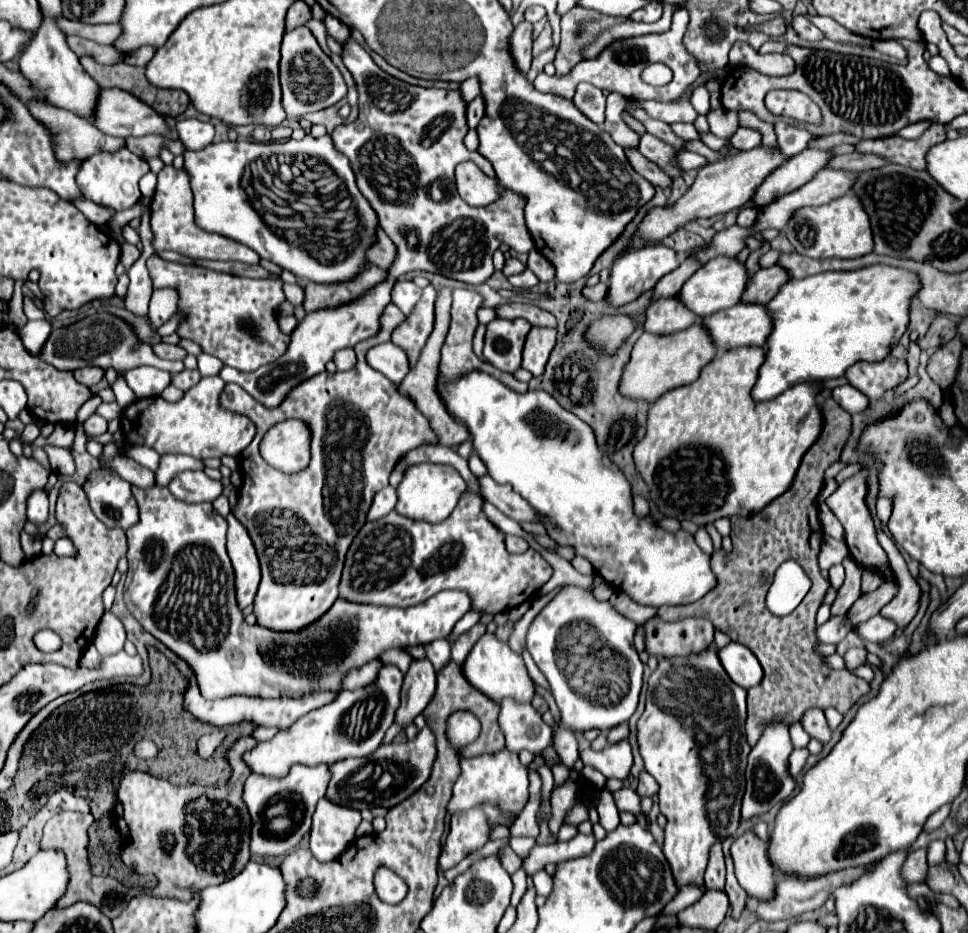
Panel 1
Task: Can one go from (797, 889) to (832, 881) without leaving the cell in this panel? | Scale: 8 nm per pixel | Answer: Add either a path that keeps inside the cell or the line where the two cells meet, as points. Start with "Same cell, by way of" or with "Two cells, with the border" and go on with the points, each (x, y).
Same cell, by way of (814, 886)

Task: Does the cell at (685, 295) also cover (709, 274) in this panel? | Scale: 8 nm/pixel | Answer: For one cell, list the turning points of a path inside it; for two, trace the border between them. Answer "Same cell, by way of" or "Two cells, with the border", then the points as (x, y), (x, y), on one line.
Same cell, by way of (694, 280)

